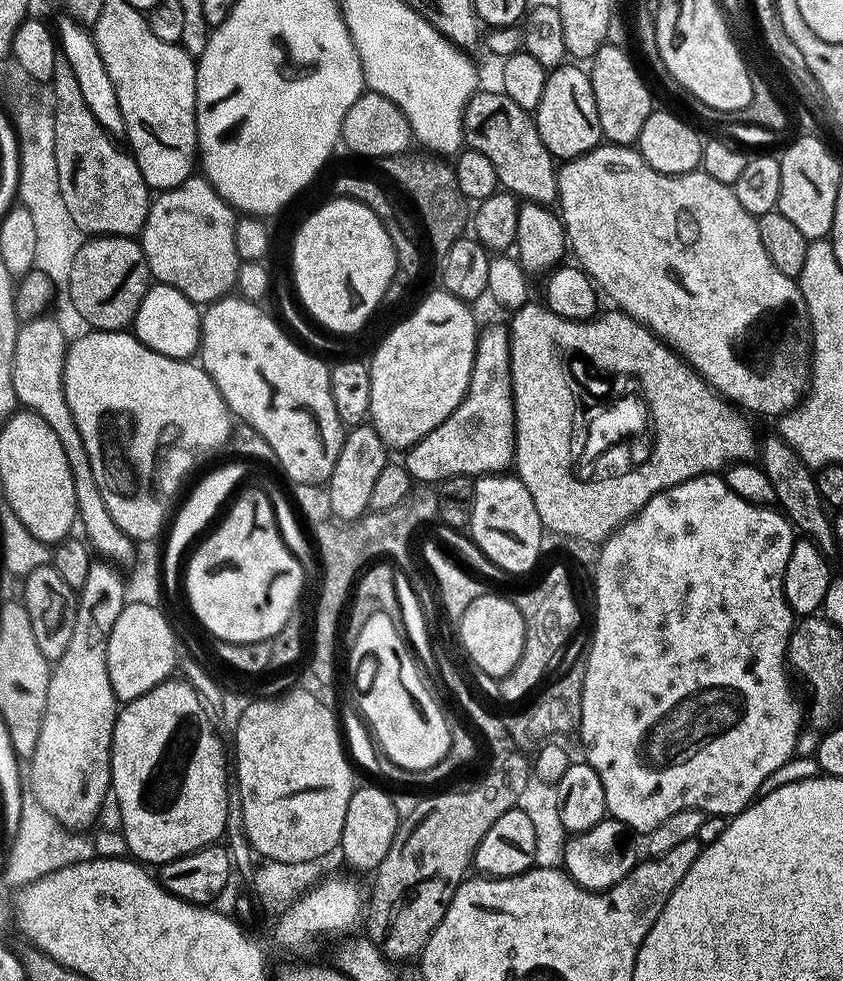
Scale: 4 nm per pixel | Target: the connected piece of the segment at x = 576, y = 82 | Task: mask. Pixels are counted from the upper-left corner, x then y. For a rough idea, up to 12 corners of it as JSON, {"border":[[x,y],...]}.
{"border":[[560,68],[534,113],[546,150],[577,160],[605,139],[592,77]]}

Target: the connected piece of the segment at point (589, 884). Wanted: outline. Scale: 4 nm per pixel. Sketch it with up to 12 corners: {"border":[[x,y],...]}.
{"border":[[607,818],[564,845],[563,870],[611,892],[641,863],[637,837]]}

